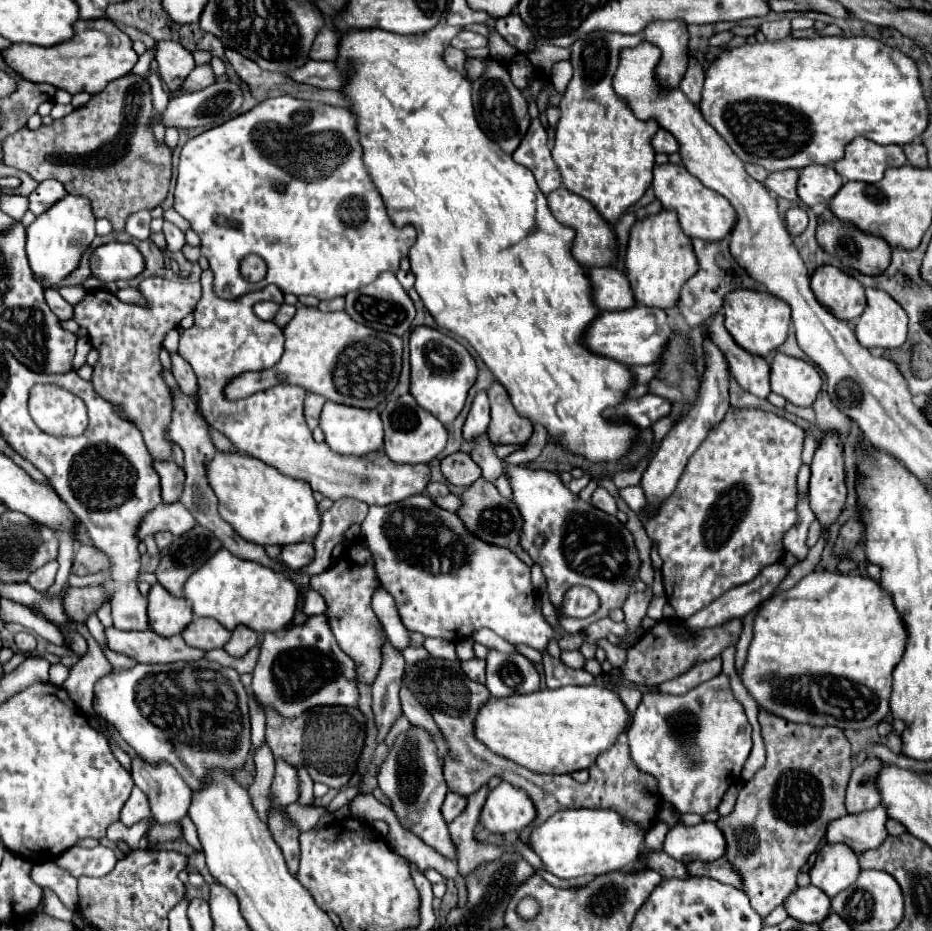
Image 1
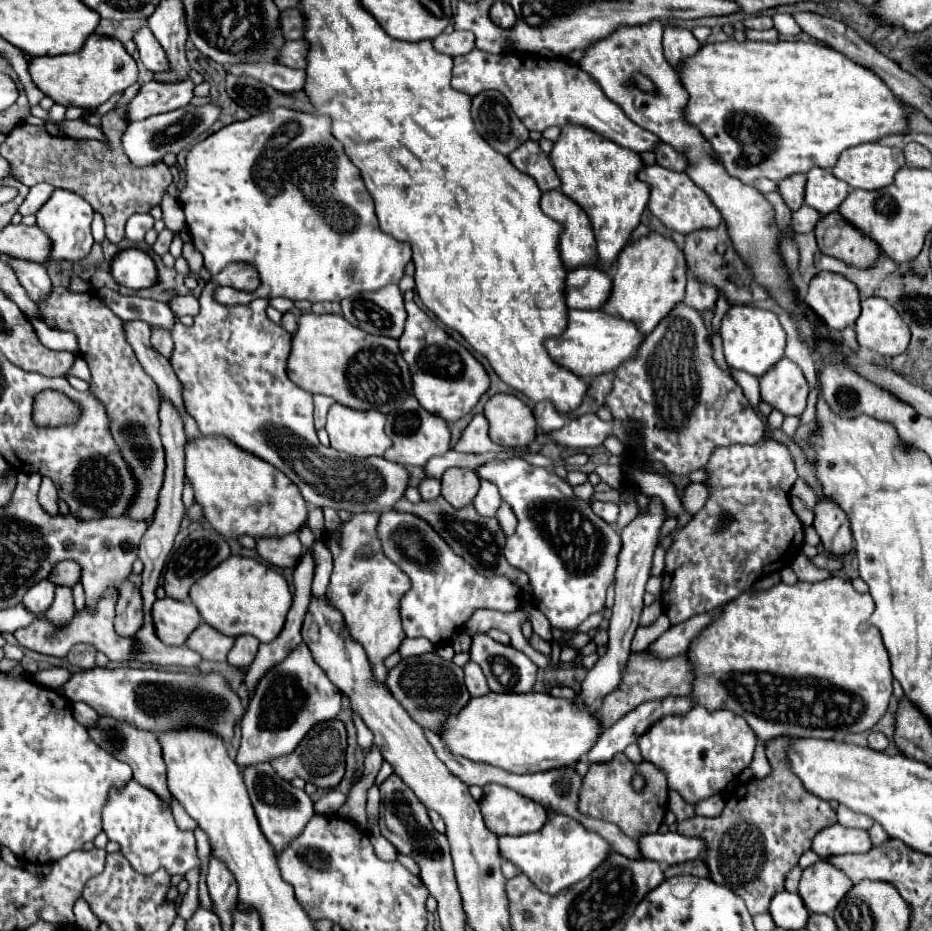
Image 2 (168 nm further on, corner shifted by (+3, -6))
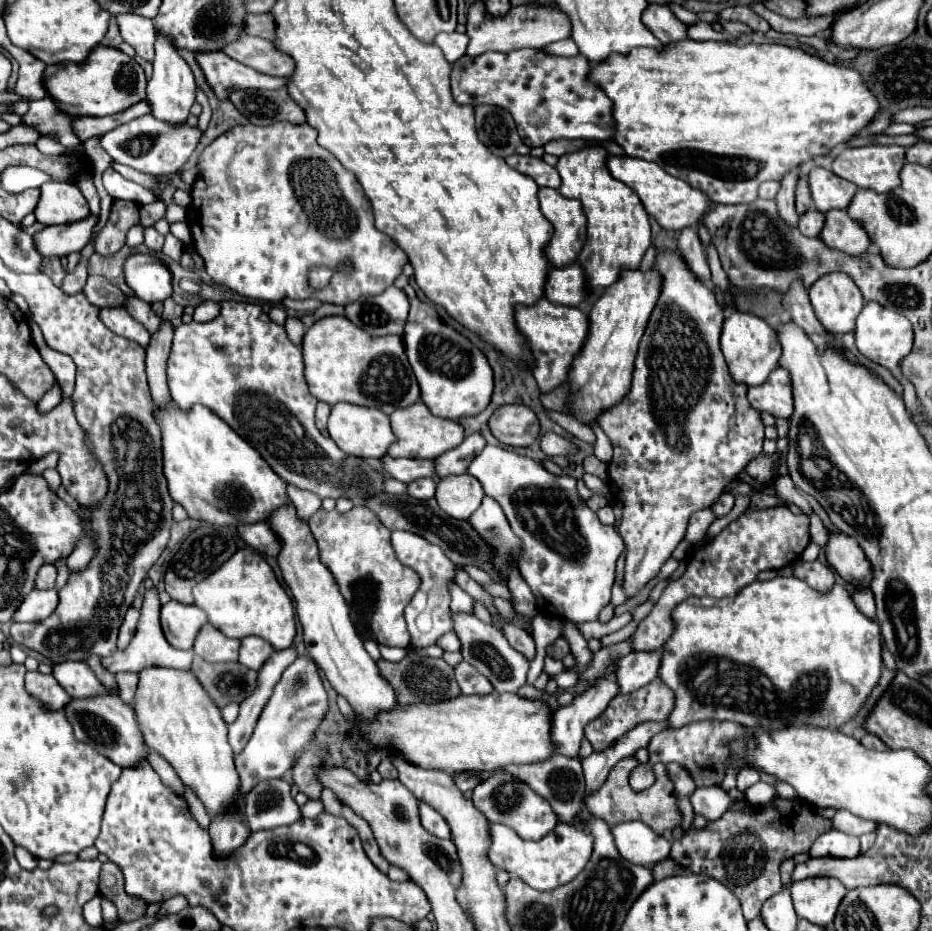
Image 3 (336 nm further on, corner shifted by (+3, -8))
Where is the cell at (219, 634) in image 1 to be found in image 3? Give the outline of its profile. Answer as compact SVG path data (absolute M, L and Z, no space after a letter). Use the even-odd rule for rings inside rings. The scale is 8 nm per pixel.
M206 623L196 641L194 641L194 653L210 663L222 663L222 661L238 661L238 649L240 641L230 639L224 633L220 633L216 627Z

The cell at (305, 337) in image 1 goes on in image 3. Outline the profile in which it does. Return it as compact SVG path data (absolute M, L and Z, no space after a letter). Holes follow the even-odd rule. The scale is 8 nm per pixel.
M344 315L318 319L304 335L304 365L310 393L328 405L340 401L378 407L386 415L404 409L420 399L418 381L408 363L400 335L372 337Z

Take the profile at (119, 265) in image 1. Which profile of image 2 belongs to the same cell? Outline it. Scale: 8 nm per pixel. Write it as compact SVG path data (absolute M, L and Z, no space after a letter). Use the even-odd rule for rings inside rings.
M124 249L110 261L110 273L116 283L130 289L146 289L156 283L156 265L140 249Z

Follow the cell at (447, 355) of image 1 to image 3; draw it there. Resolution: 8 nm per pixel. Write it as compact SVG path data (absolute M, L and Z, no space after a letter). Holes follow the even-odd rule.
M412 299L404 343L408 361L420 385L420 399L432 415L459 420L478 415L488 407L494 389L494 373L486 355L468 337L446 325L432 305Z

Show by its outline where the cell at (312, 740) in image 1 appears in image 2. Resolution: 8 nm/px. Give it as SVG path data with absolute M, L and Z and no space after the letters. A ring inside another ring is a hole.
M330 719L330 721L322 721L322 723L314 725L312 733L308 733L308 737L304 741L300 741L300 745L292 751L292 755L272 759L270 765L286 781L294 779L294 777L302 777L308 783L314 783L318 789L334 789L340 783L340 779L344 777L346 727L340 719Z

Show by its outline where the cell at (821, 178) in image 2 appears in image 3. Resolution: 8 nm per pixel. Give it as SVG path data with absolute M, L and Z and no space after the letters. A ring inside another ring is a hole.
M814 167L808 173L810 191L814 199L814 207L822 213L830 209L846 209L856 193L856 185L838 177L834 171L824 167Z

